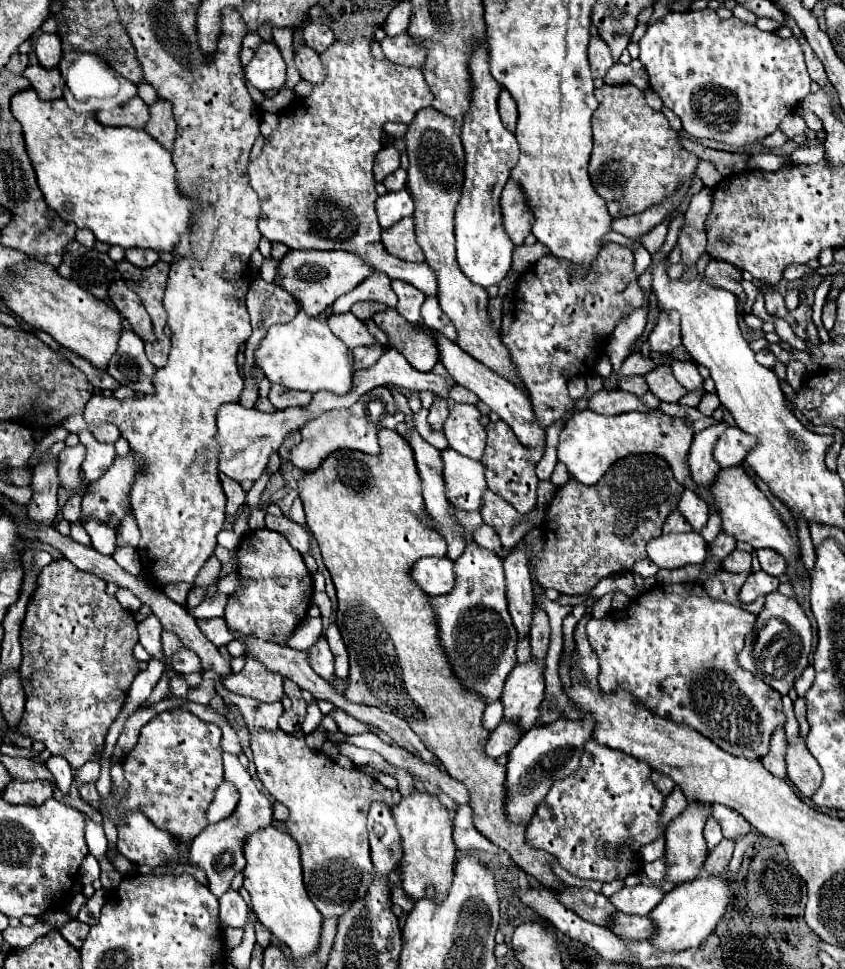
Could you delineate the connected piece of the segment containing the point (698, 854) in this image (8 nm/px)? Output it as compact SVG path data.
M688 799L686 809L670 821L670 825L666 827L666 859L670 863L668 869L668 881L674 881L676 885L684 883L684 881L692 881L694 877L700 875L704 859L706 859L706 841L702 837L702 829L706 825L706 803L696 801L696 799Z

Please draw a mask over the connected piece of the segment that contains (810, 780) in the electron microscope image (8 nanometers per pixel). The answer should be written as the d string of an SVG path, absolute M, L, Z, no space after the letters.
M798 735L788 743L786 767L788 767L788 779L798 787L798 791L804 797L810 797L822 783L822 769L812 757L812 753L808 753L806 739L802 735Z

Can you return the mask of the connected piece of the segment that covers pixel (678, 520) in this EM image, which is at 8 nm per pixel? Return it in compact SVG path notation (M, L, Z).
M676 509L668 515L666 523L664 523L664 533L678 533L678 531L690 531L692 527L688 525L688 521L684 519L684 515Z

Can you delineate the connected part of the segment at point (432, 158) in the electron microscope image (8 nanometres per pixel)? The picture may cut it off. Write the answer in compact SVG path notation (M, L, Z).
M434 107L420 109L406 133L408 143L408 191L414 199L416 211L416 241L426 255L426 263L434 269L438 277L438 301L442 311L450 317L458 331L458 345L470 353L474 359L506 377L518 387L524 387L516 377L508 349L500 341L500 333L494 331L488 319L488 293L474 285L456 263L454 249L454 211L460 199L460 189L464 183L464 149L460 135L450 117L436 111Z

